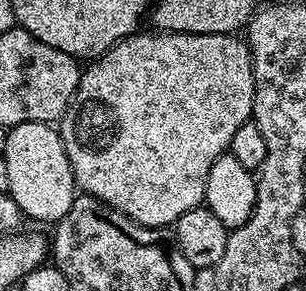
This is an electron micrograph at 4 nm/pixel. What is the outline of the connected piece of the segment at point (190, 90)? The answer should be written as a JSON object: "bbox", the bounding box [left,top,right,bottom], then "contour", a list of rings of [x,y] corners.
{"bbox":[57,30,255,228],"contour":[[[158,30],[136,31],[126,36],[119,44],[98,60],[92,60],[82,69],[79,85],[71,105],[63,111],[57,127],[59,137],[65,146],[65,154],[69,154],[71,169],[75,175],[75,183],[88,196],[95,196],[102,204],[116,208],[133,222],[150,228],[167,228],[174,225],[189,210],[200,207],[204,203],[203,195],[209,178],[209,170],[218,156],[224,155],[233,142],[233,134],[252,119],[251,107],[255,101],[255,79],[251,65],[251,49],[246,39],[235,34],[185,34],[184,32],[161,32]]]}

